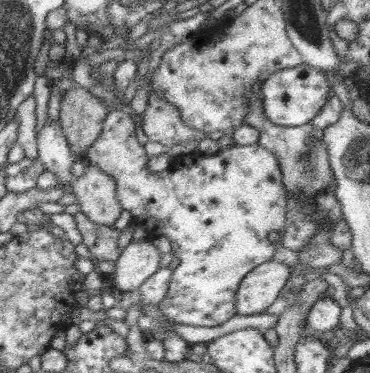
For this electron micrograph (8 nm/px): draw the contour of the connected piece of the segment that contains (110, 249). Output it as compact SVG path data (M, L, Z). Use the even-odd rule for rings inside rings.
M77 212L74 216L82 242L93 254L95 260L110 260L116 265L116 260L123 250L117 247L120 232L111 225L95 224L81 212Z

